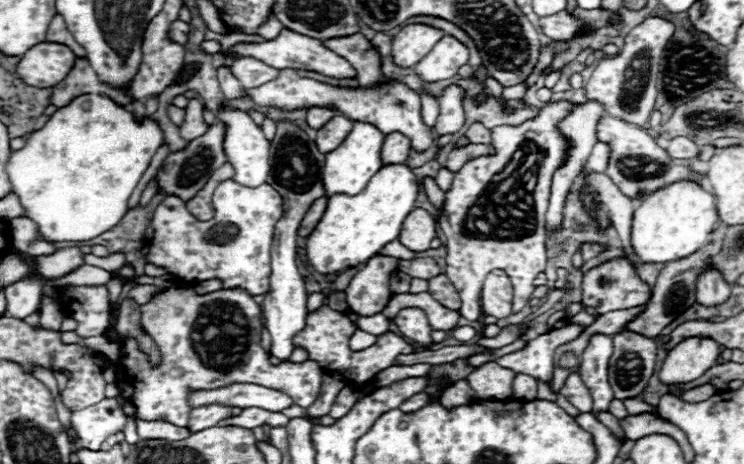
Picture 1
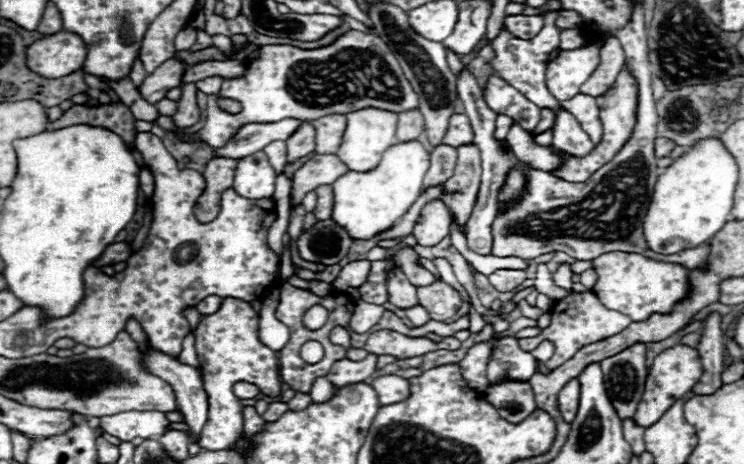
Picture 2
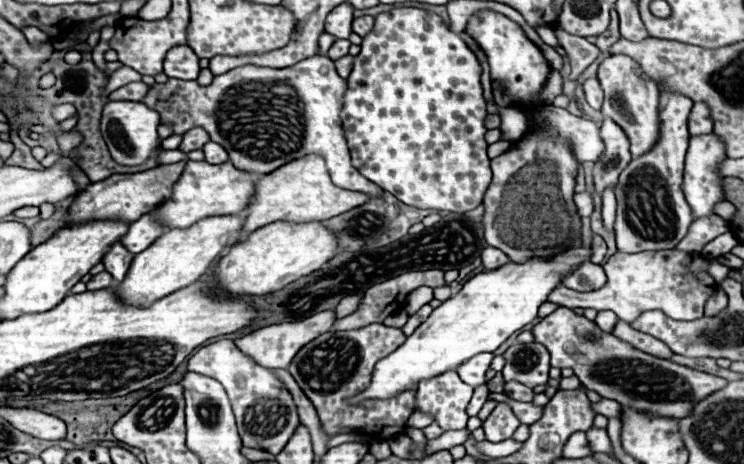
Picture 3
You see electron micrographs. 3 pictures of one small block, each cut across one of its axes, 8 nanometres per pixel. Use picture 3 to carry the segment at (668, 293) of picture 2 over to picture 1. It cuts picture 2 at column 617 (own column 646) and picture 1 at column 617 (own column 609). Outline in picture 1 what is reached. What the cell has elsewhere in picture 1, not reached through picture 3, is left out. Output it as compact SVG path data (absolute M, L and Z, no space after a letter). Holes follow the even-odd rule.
M618 258L614 262L606 262L588 274L582 280L582 302L586 306L594 306L600 314L626 310L632 306L640 306L648 302L650 290L644 284L634 268L624 260ZM604 276L610 280L608 286L600 286L598 278Z

